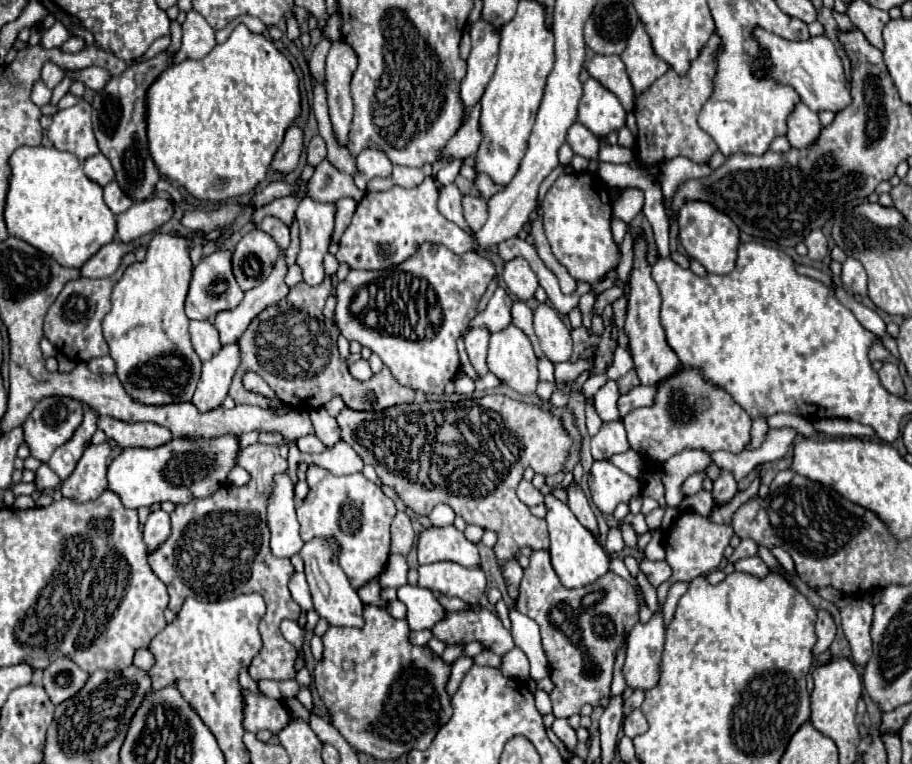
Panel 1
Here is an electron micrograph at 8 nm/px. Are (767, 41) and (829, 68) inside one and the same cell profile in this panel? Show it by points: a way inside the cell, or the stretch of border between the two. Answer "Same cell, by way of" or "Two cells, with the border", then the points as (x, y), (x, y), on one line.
Same cell, by way of (781, 56), (805, 57), (819, 69)

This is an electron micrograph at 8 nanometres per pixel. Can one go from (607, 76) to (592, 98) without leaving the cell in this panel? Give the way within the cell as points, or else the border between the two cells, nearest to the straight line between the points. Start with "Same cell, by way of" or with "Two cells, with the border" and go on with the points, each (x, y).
Two cells, with the border (589, 76), (598, 80), (604, 88), (608, 88), (610, 92), (613, 92), (627, 113)

